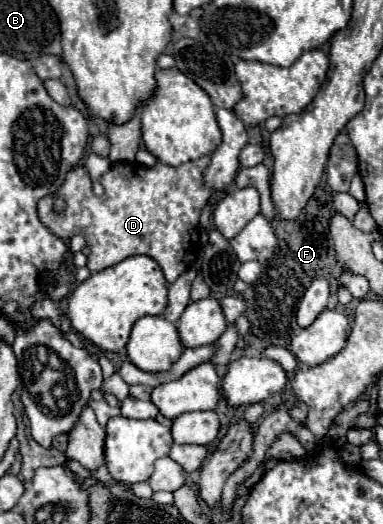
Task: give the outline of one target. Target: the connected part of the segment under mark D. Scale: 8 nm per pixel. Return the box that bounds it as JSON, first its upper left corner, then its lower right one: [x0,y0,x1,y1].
[38,155,214,283]

